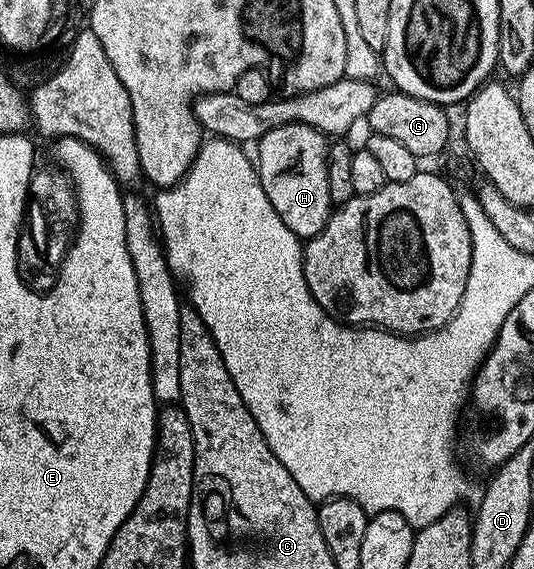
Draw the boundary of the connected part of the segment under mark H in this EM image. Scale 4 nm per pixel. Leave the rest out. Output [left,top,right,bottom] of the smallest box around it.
[257,123,333,239]

